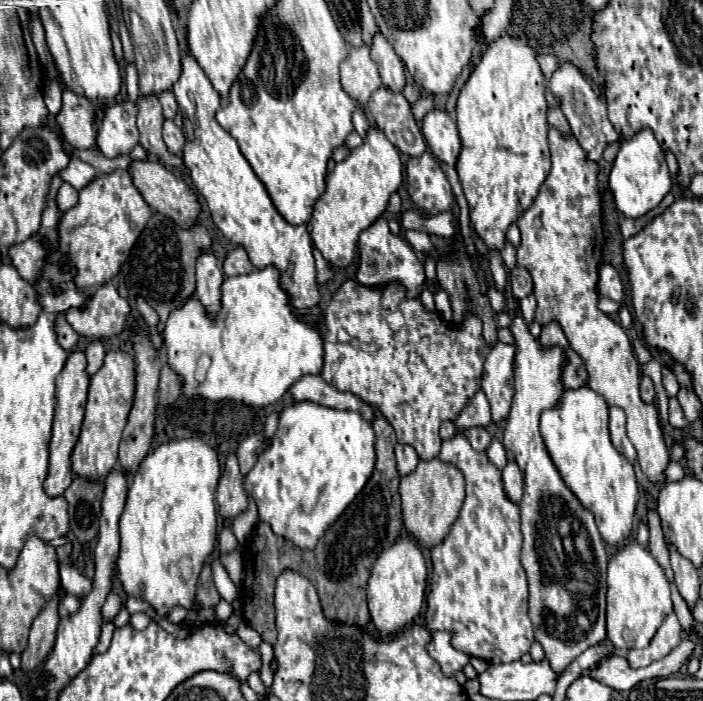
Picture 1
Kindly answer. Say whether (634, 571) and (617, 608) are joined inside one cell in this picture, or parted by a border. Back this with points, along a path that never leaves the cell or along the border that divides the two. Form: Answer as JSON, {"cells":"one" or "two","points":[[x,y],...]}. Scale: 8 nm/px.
{"cells":"one","points":[[626,576]]}

